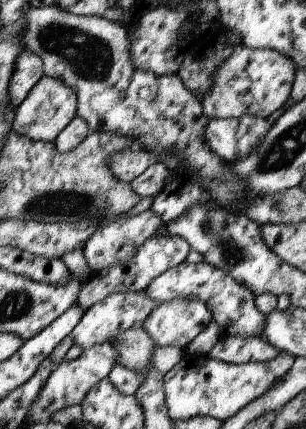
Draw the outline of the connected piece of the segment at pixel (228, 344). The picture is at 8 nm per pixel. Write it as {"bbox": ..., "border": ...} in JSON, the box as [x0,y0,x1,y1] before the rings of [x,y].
{"bbox":[209,336,279,365],"border":[[[228,336],[228,338],[218,339],[216,346],[210,350],[209,357],[230,364],[241,365],[250,362],[270,362],[278,356],[278,352],[279,350],[263,337]]]}

